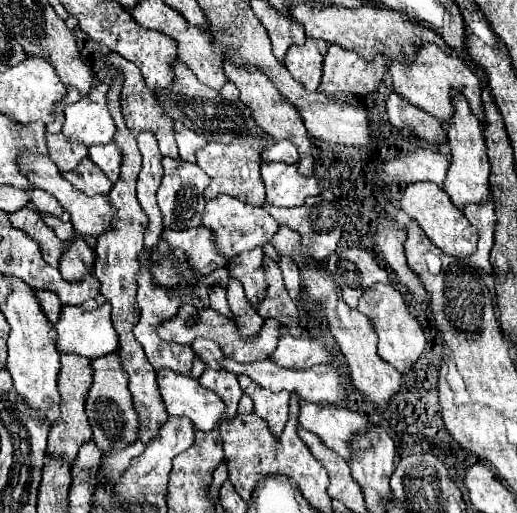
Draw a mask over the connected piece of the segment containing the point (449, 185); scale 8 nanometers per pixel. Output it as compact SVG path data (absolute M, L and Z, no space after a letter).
M453 93L455 115L447 125L447 139L451 147L451 161L449 171L443 181L443 189L451 197L451 203L463 211L469 203L485 203L489 199L489 161L487 161L487 147L481 131L481 123L473 117L467 99L461 93Z

